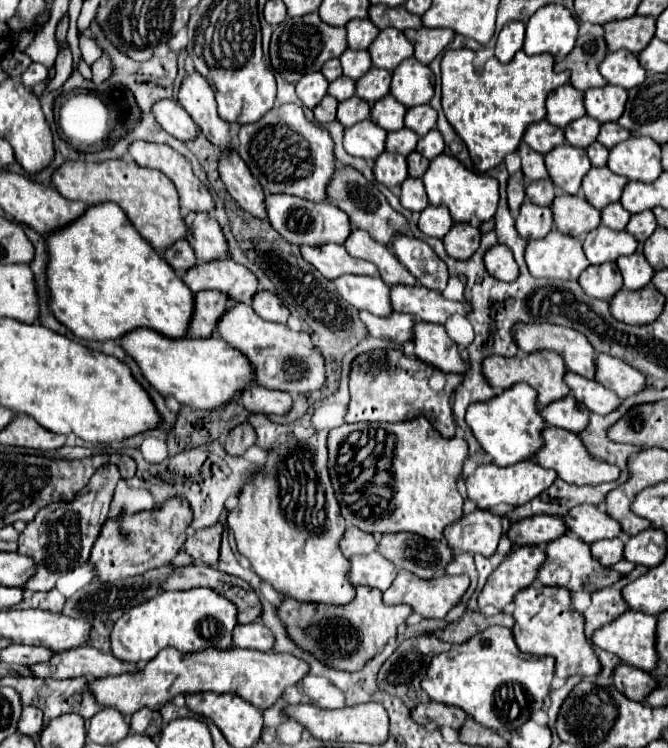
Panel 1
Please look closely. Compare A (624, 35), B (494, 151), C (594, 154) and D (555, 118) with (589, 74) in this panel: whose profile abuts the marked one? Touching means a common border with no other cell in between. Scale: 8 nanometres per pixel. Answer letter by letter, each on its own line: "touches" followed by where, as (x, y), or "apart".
A: touches (605, 44)
B: touches (562, 71)
C: apart
D: touches (575, 88)

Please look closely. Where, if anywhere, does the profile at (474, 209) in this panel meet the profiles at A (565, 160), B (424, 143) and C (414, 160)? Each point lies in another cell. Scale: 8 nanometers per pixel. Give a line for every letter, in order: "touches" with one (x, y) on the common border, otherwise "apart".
A: apart
B: touches (437, 156)
C: touches (426, 169)

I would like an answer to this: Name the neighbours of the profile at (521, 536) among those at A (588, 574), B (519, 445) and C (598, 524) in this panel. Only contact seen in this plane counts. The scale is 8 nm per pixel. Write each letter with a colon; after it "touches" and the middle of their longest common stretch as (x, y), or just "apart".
A: touches (556, 539)
B: apart
C: touches (565, 524)

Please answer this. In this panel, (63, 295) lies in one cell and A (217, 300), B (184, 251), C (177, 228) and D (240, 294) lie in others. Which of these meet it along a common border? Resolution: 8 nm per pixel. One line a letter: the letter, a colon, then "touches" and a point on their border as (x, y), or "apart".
A: touches (192, 315)
B: touches (169, 264)
C: touches (130, 222)
D: touches (185, 283)

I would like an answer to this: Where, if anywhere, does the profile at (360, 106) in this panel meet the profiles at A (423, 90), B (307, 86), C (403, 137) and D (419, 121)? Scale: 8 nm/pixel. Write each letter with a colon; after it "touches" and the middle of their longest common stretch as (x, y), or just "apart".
A: apart
B: apart
C: apart
D: apart

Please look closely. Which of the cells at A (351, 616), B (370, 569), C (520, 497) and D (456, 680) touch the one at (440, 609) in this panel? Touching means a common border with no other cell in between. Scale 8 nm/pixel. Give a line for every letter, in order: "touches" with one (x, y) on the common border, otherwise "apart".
A: touches (396, 604)
B: touches (392, 583)
C: apart
D: apart

